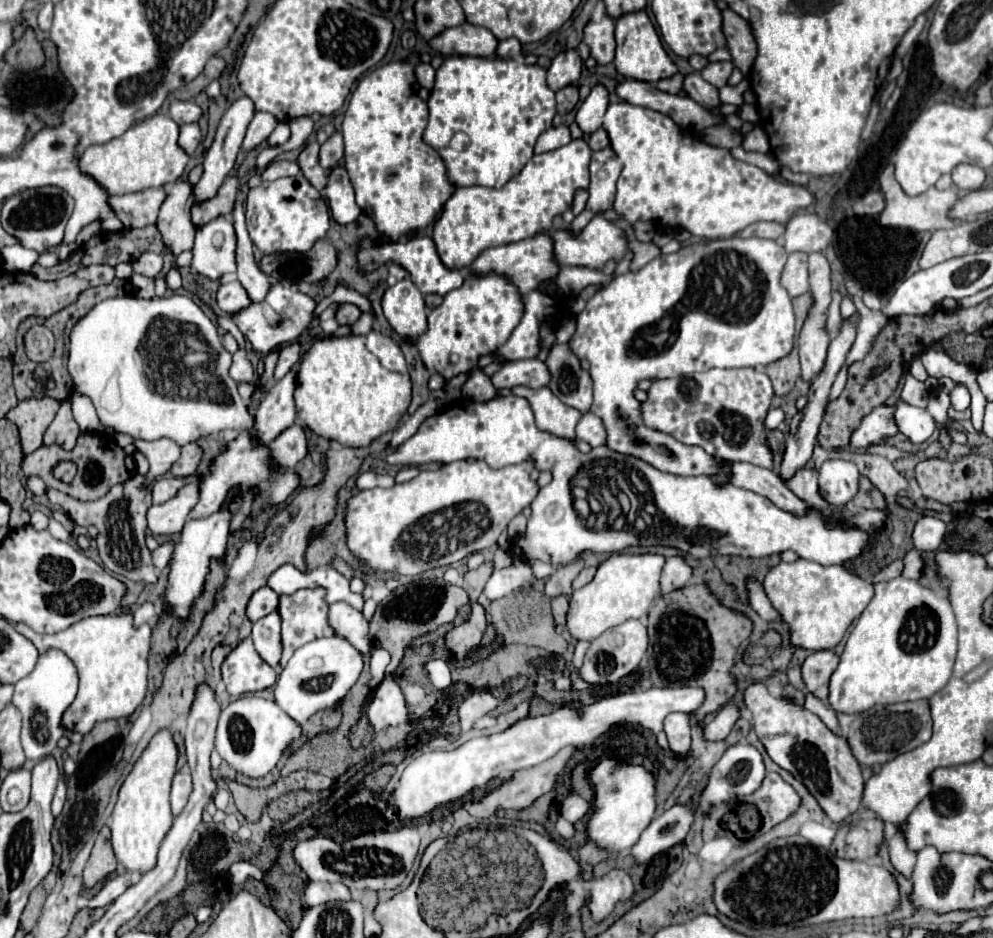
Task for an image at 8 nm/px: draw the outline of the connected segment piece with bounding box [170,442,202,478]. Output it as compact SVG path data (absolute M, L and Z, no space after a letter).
M190 442L190 444L184 444L182 446L182 456L178 462L172 464L170 472L180 472L180 476L190 476L196 472L198 464L202 460L202 448L196 444L196 442Z

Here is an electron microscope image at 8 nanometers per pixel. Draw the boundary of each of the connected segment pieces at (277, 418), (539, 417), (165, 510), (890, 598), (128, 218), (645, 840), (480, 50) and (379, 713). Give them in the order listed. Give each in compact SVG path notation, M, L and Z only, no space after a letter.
M294 366L282 380L274 382L264 398L260 400L254 418L256 418L256 444L270 444L282 430L294 424L296 406L294 406L294 390L296 390L298 368Z
M516 386L511 389L511 393L528 398L536 416L536 426L540 430L548 430L556 436L568 436L575 443L575 428L580 420L580 412L562 404L550 392L550 388L534 390L525 386Z
M188 484L172 500L164 504L154 504L146 514L150 534L152 536L178 534L186 524L188 512L194 508L196 502L198 502L198 486Z
M902 576L876 584L876 594L850 632L840 664L830 678L832 708L856 714L874 704L930 698L952 676L956 632L956 620L944 596Z
M148 188L124 196L110 196L110 206L126 228L144 228L158 222L160 206L166 200L164 188Z
M672 806L660 818L654 818L632 848L636 864L646 864L656 854L662 854L672 846L682 844L690 830L692 820L694 820L692 806L690 808Z
M462 24L448 28L430 40L430 46L446 56L482 56L492 58L498 48L498 38L484 26Z
M386 676L376 686L374 698L366 708L366 716L368 716L368 722L372 724L372 728L376 732L384 730L384 728L390 728L390 726L398 726L398 724L408 720L402 690L394 682L392 676Z

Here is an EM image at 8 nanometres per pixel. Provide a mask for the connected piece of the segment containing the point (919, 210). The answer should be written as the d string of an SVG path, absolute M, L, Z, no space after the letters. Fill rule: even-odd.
M892 162L886 164L886 168L882 168L882 172L878 176L878 184L880 184L880 190L886 196L886 208L880 214L880 224L882 226L906 228L906 230L928 230L928 232L958 226L956 220L950 220L950 208L958 200L956 190L952 190L952 188L938 190L936 186L932 186L918 196L906 196L906 192L902 192L902 186L894 180L894 164Z

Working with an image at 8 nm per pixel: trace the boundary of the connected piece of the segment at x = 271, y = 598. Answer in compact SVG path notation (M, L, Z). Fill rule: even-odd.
M262 586L262 588L256 590L254 596L250 598L246 614L248 614L248 618L250 618L252 622L256 622L256 620L260 620L262 616L266 616L266 614L270 614L272 610L276 610L276 608L278 608L278 594L276 594L272 588Z

